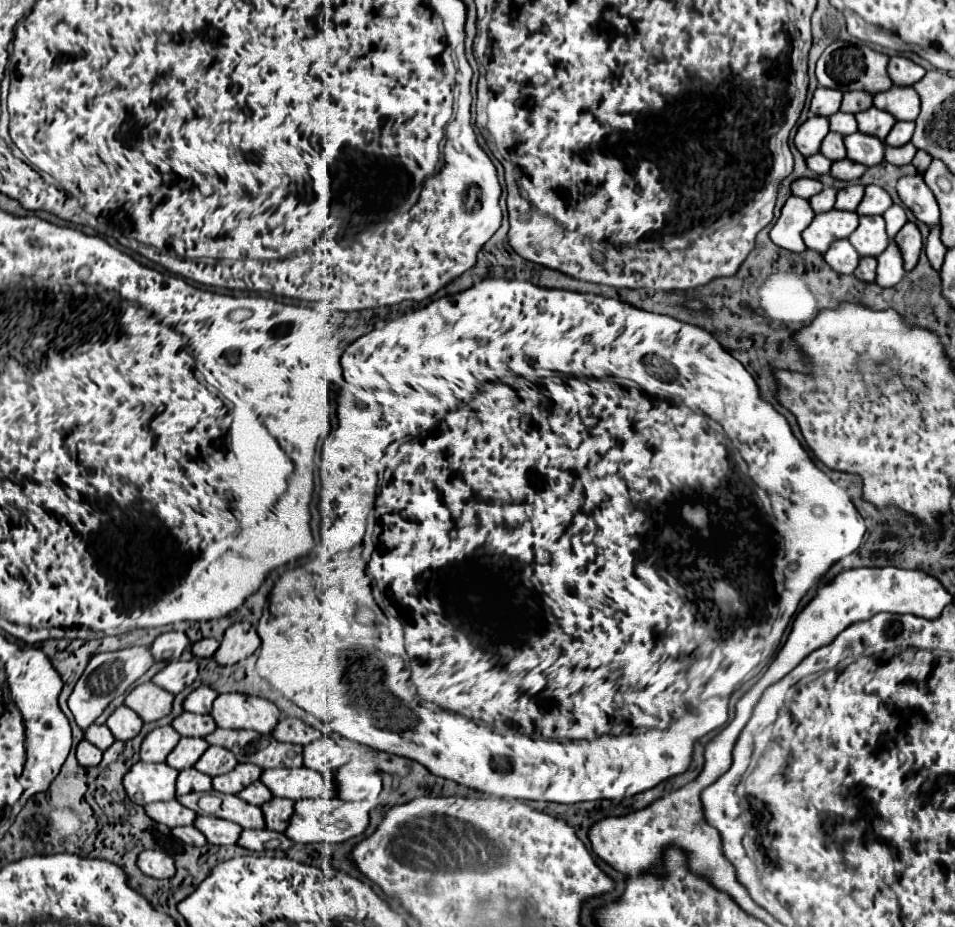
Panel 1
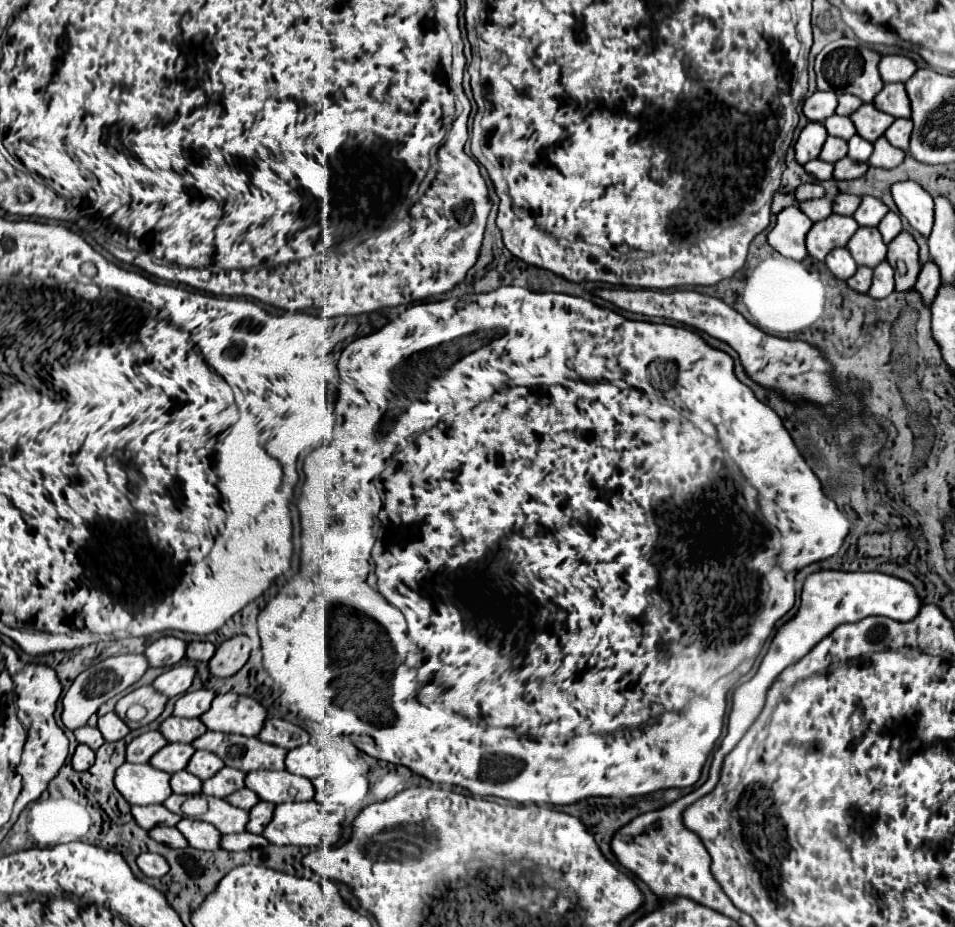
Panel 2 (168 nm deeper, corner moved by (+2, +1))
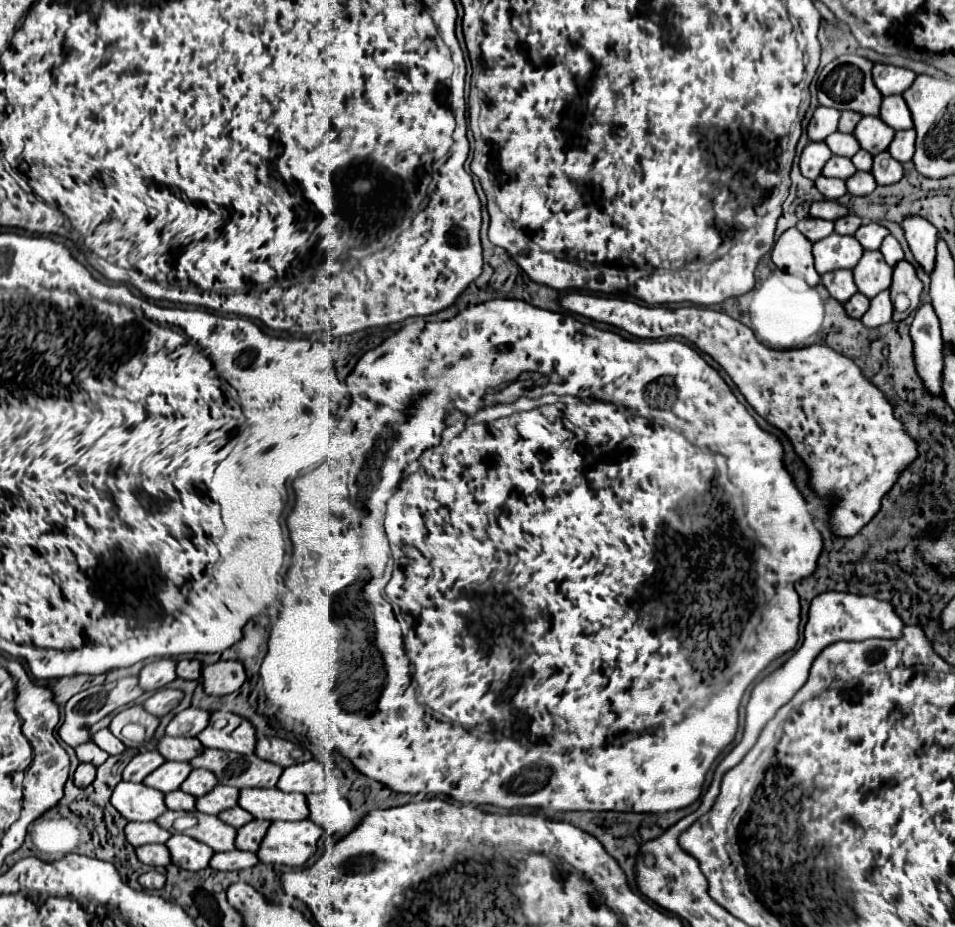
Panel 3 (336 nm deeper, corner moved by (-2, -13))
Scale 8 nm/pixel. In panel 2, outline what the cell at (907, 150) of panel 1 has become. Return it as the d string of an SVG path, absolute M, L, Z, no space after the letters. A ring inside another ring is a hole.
M881 136L877 142L875 142L875 150L869 158L869 164L871 166L877 166L877 168L895 168L903 162L903 156L905 152L901 148L895 148L891 146L885 136Z

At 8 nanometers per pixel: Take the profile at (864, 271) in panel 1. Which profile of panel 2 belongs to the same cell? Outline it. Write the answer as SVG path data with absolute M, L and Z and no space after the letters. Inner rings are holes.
M859 266L857 272L847 280L847 284L851 284L851 288L857 292L867 292L871 286L871 278L873 278L873 270Z

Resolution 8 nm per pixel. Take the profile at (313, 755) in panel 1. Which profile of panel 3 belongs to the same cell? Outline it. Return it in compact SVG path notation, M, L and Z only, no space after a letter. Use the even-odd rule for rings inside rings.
M309 760L305 764L295 764L283 770L277 788L283 792L301 792L301 794L311 794L311 792L321 792L323 790L323 766L317 760Z

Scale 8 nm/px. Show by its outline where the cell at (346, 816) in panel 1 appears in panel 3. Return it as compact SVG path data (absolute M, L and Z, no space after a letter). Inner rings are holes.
M311 820L299 822L273 822L257 850L263 864L303 866L317 850L317 840L323 830Z

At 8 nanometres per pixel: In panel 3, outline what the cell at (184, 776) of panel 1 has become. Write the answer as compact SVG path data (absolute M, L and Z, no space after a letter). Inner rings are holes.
M181 790L169 792L165 796L165 806L169 810L185 810L185 812L193 812L195 810L195 798L191 794L185 794Z

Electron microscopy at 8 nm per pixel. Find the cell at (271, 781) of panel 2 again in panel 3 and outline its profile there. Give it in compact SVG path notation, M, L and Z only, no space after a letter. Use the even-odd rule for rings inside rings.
M247 788L239 794L239 806L261 820L305 820L307 800L303 794L285 794L279 788L255 790Z

